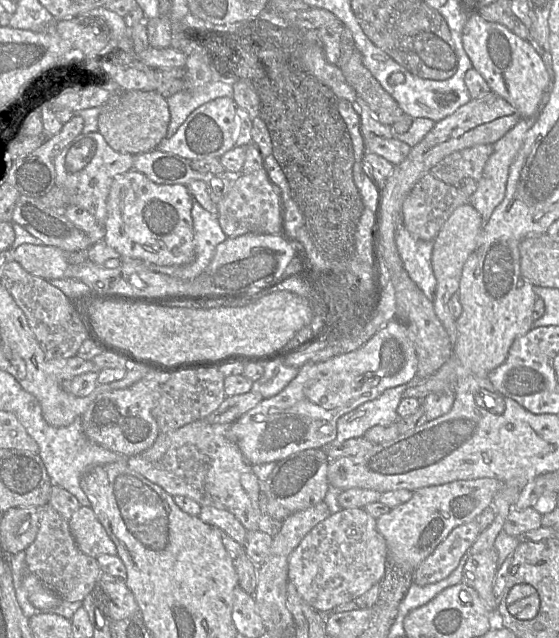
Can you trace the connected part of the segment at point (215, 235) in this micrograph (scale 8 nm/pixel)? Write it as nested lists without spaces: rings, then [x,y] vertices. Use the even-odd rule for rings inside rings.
[[[193,200],[191,215],[195,238],[194,260],[187,265],[159,266],[146,263],[149,270],[173,278],[190,280],[199,276],[207,268],[217,245],[225,241],[227,236],[219,224],[218,216],[204,209],[196,200]]]

